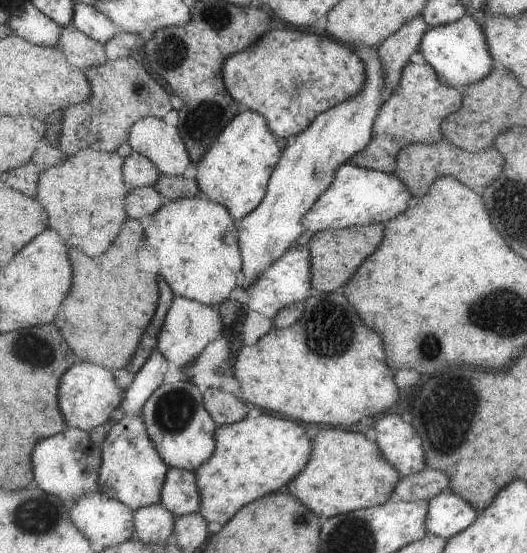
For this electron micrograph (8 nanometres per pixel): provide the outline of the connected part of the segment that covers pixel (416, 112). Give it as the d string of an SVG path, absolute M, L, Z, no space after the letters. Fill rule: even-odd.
M408 62L400 85L390 97L386 97L380 108L371 142L350 161L363 168L394 174L397 171L400 150L412 144L435 144L444 140L443 123L446 117L450 113L456 113L462 106L461 88L442 83L436 68L428 63Z

